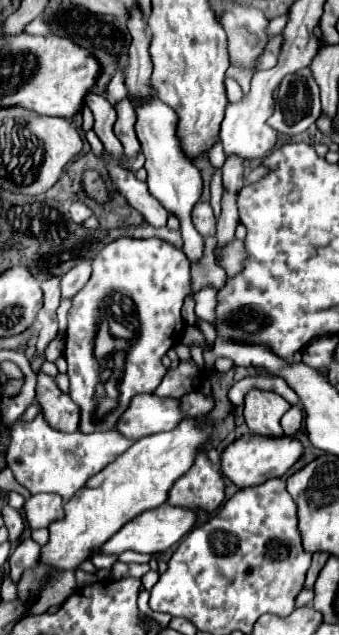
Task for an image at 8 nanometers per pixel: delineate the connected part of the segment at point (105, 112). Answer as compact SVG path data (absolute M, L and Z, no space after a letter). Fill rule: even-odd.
M89 93L85 97L85 105L93 111L95 115L95 125L93 131L97 133L97 137L101 139L103 147L115 157L121 159L123 155L123 145L119 143L119 139L113 133L113 125L115 125L115 109L113 105L107 101L107 97L97 95L97 93Z

